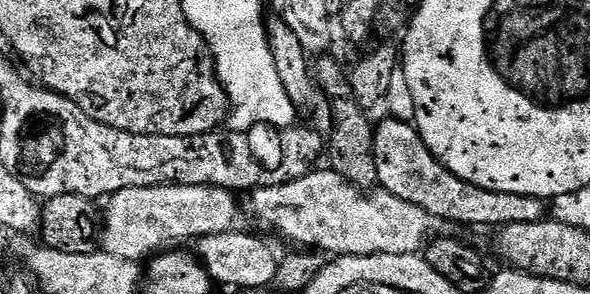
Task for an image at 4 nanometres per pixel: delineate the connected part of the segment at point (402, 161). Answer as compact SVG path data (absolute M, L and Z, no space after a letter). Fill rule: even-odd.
M385 116L380 123L376 123L373 131L373 155L375 156L375 172L377 173L377 186L382 190L391 192L391 196L399 196L399 200L407 200L407 204L415 204L433 216L439 216L447 224L459 222L463 226L510 226L511 224L531 224L540 222L546 217L547 206L540 198L519 196L511 192L491 192L487 188L479 188L470 182L464 182L438 162L435 155L429 151L427 144L421 138L413 122L405 122L402 118Z

